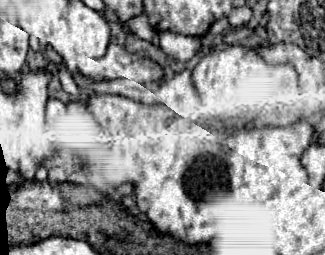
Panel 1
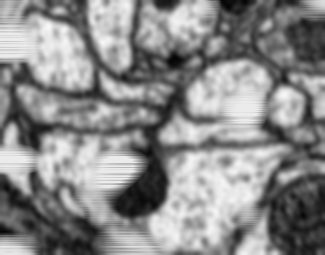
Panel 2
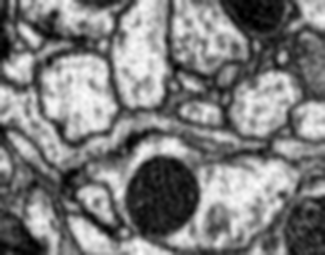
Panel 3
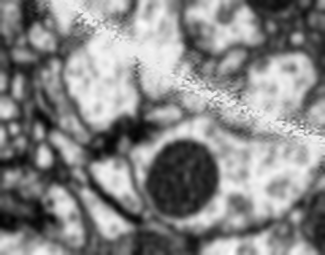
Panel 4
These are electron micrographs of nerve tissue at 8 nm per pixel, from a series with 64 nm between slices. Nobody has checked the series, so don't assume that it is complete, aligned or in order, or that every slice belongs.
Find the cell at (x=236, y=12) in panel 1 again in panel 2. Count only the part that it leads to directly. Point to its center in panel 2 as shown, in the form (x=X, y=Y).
(x=216, y=46)

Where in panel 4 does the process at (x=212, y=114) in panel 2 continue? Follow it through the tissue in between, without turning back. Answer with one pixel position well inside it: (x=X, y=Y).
(x=278, y=84)

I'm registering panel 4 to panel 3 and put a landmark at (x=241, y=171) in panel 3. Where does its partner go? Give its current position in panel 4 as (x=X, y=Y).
(x=261, y=156)

